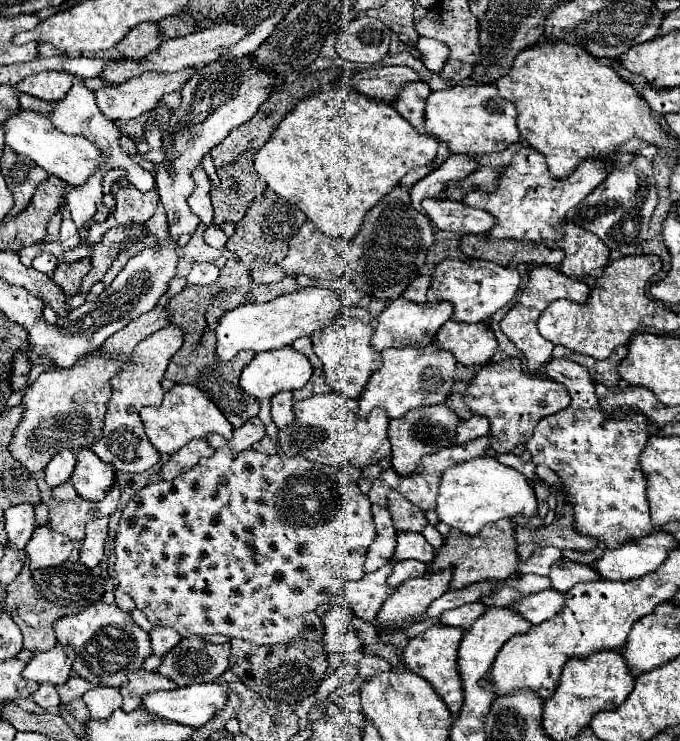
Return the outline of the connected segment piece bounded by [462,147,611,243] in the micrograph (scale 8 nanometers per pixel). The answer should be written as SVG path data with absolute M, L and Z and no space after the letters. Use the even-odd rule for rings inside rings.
M523 147L517 151L511 165L501 171L499 187L495 193L471 191L462 201L473 208L491 213L497 219L495 227L485 235L487 239L517 239L533 243L547 239L555 241L563 235L561 223L565 219L565 213L579 205L609 173L611 171L605 171L605 163L581 163L573 175L557 181L551 179L545 157L533 147Z

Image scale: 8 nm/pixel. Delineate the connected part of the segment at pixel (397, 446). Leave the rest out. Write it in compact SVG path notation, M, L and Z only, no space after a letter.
M447 405L421 407L417 411L409 411L409 415L403 415L401 419L389 421L389 439L391 439L391 449L393 449L391 451L393 469L399 475L415 473L425 455L431 455L431 453L437 453L445 447L455 445L453 439L455 439L455 429L459 425L461 425L461 419Z

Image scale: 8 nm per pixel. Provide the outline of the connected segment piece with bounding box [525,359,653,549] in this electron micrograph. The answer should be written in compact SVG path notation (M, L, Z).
M551 359L545 365L545 373L553 379L563 383L571 396L571 405L557 415L549 415L541 419L533 431L533 437L525 443L527 451L531 453L531 461L535 465L547 465L557 473L563 483L563 491L573 505L575 529L581 535L593 537L605 549L617 549L629 541L641 539L653 531L653 523L649 517L649 499L647 499L647 477L639 465L639 455L643 453L645 443L649 441L647 419L641 413L625 413L619 411L617 419L609 417L601 411L599 401L595 397L595 383L589 371L573 363L569 359Z

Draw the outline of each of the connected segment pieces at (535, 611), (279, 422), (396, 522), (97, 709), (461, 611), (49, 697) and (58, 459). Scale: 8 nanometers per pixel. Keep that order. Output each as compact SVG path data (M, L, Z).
M555 589L539 591L539 593L519 599L517 603L513 603L513 607L517 611L521 611L521 615L525 615L525 619L533 621L533 625L539 625L539 623L555 617L565 607L565 595Z
M281 391L271 399L271 417L273 423L281 429L293 423L293 393L291 391Z
M391 491L387 495L389 499L389 511L393 517L393 527L397 531L415 531L421 533L423 527L427 525L427 519L419 507L409 503L401 493Z
M103 685L87 691L83 701L89 707L89 713L93 719L107 719L115 709L119 709L123 705L123 697L121 697L119 689L103 687Z
M475 601L475 603L467 603L467 605L461 605L457 609L449 609L449 611L443 611L441 613L441 619L439 623L443 625L451 625L451 627L463 627L463 629L469 629L477 617L481 617L485 613L487 605L483 601Z
M51 683L40 684L32 697L37 705L41 705L43 709L60 705L60 697L57 695L57 691L55 691L55 686L51 685Z
M63 449L61 453L57 453L49 465L45 467L45 481L49 487L57 487L59 483L65 483L75 467L75 453L69 449Z

